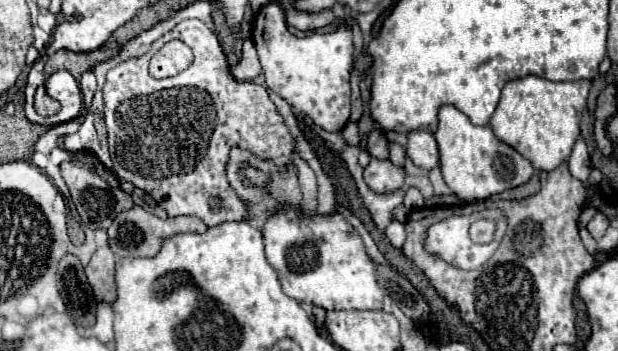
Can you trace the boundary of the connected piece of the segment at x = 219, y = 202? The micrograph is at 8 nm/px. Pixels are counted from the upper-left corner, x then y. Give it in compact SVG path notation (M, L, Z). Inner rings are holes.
M184 20L176 24L168 34L158 38L144 56L124 60L108 70L102 94L108 146L110 154L114 156L114 172L118 178L132 182L136 188L142 188L152 198L156 198L168 216L198 216L206 226L218 226L228 220L244 220L246 204L240 202L236 192L228 186L224 172L230 146L240 144L240 148L248 148L260 158L270 158L280 166L290 162L290 154L294 150L292 136L282 116L276 112L276 106L270 100L266 88L254 82L238 82L230 74L230 66L218 36L200 20ZM170 40L182 40L186 46L190 46L194 52L194 62L190 68L186 68L186 72L180 72L174 78L154 80L148 74L150 56L156 54L156 48Z

